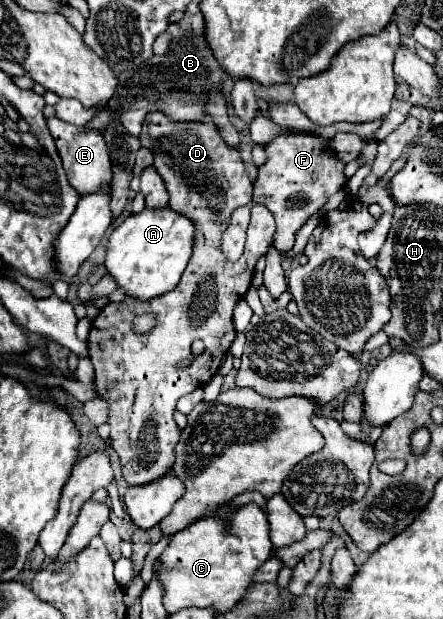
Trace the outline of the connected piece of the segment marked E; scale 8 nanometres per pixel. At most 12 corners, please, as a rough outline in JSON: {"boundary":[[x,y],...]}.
{"boundary":[[48,119],[80,195],[112,181],[104,135]]}

